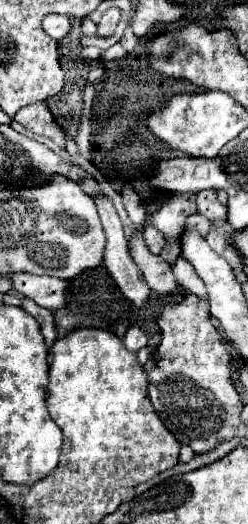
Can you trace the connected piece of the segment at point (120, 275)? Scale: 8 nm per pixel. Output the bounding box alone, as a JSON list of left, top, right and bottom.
[94,196,152,306]

